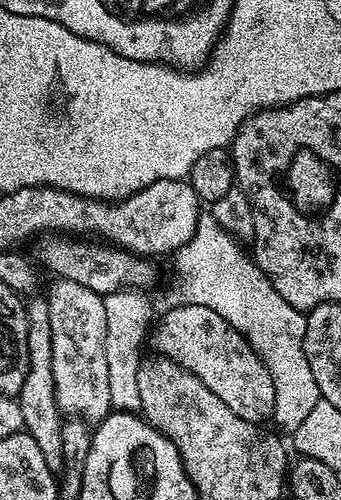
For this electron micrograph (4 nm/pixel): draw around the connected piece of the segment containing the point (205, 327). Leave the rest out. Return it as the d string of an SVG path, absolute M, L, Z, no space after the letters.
M175 305L167 308L165 312L162 322L157 322L152 333L152 341L154 339L158 344L157 352L161 356L172 359L177 365L184 367L192 375L196 375L200 379L200 383L204 383L204 387L208 387L208 391L212 391L212 395L224 399L224 403L228 403L228 407L232 407L232 411L236 411L236 415L255 423L265 422L265 417L266 419L273 418L272 375L268 375L268 367L264 367L264 363L256 355L256 351L246 342L244 335L240 335L240 331L236 331L236 327L232 327L224 319L220 319L220 315L216 315L216 311L208 311L208 307L199 305Z

